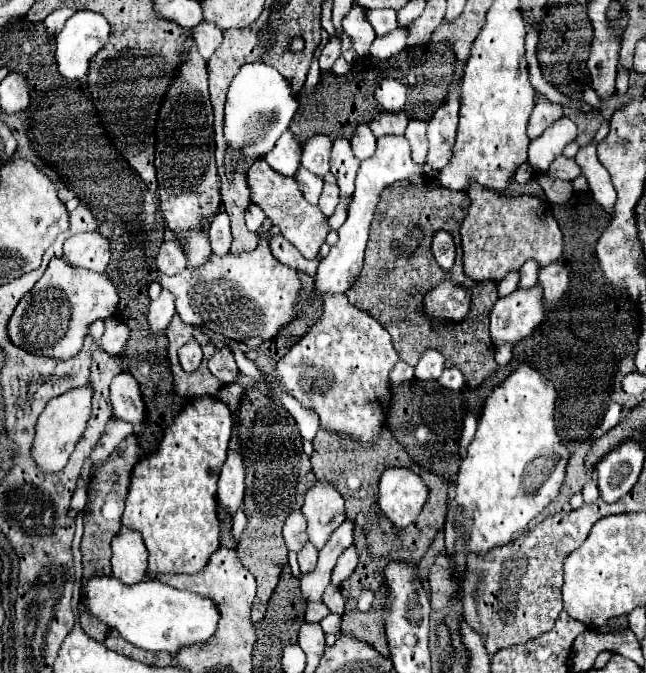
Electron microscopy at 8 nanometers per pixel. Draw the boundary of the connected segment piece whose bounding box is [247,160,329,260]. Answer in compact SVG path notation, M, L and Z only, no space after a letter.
M255 160L255 164L247 170L247 186L251 190L251 202L257 204L275 226L279 226L281 234L291 244L295 244L305 258L313 260L329 232L325 222L327 218L317 206L311 206L309 202L305 202L295 180L277 174L265 160Z

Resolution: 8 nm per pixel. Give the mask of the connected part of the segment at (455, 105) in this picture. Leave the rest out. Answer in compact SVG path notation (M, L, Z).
M451 92L443 106L427 124L428 153L425 164L433 170L443 170L452 158L453 143L459 122L459 95Z

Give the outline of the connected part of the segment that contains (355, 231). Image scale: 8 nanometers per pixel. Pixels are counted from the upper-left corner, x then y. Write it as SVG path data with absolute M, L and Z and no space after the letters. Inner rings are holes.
M381 136L377 140L377 152L361 162L359 174L355 178L355 192L353 192L353 202L349 206L349 216L345 224L339 228L339 242L329 250L327 258L321 260L319 270L315 274L315 296L325 296L325 294L343 294L353 286L357 276L361 274L363 266L363 252L369 236L369 224L375 218L375 204L381 194L381 190L397 180L409 180L411 176L419 176L423 170L413 162L409 144L403 136Z

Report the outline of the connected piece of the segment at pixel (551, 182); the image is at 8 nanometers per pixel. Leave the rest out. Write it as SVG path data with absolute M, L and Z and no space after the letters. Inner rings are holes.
M541 174L539 176L539 184L541 188L545 190L547 198L553 202L553 204L565 204L571 194L573 194L573 186L571 182L567 180L559 180L559 178L551 178L549 174Z

